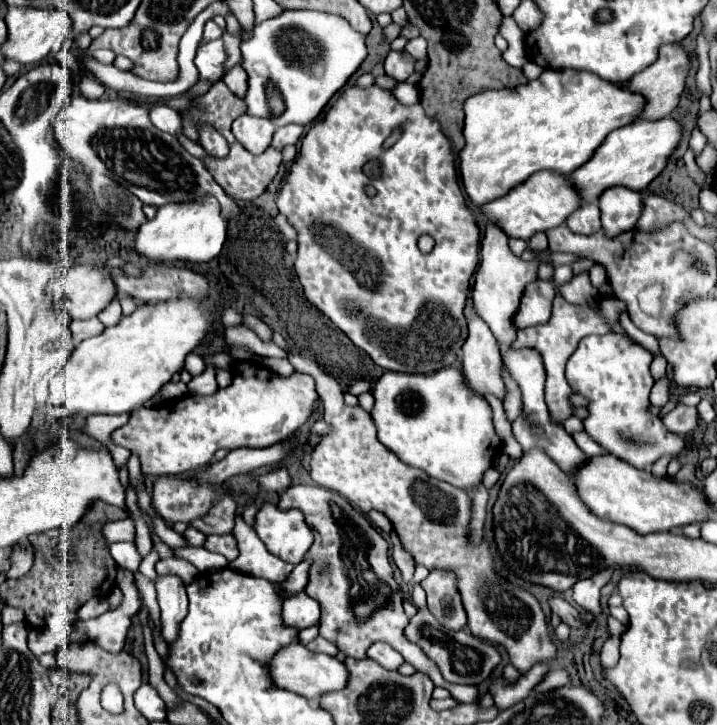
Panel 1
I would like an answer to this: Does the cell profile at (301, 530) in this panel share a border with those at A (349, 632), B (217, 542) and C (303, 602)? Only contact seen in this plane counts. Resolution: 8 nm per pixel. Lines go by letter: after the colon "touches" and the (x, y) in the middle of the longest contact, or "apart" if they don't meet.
A: touches (305, 523)
B: apart
C: apart

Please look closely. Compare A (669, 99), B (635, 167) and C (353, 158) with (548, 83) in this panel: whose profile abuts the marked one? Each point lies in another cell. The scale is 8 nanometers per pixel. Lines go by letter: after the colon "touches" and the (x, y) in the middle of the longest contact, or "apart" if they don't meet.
A: touches (639, 93)
B: touches (602, 143)
C: touches (465, 195)

